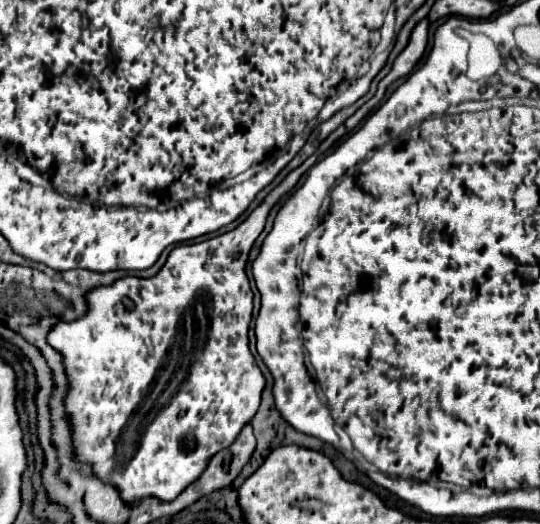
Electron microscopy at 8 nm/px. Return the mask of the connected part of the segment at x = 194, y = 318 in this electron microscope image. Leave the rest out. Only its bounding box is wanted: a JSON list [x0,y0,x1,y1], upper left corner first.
[46,20,428,508]

